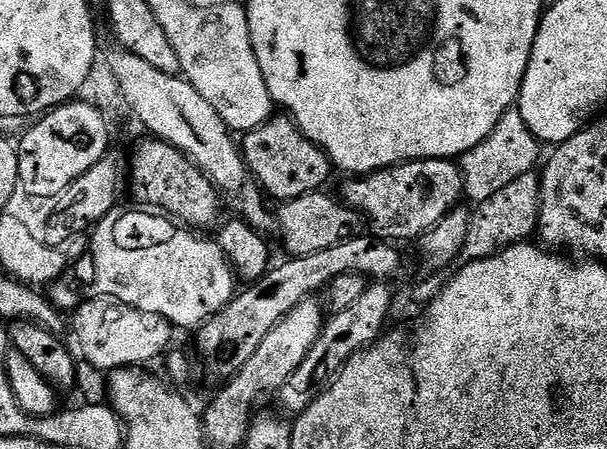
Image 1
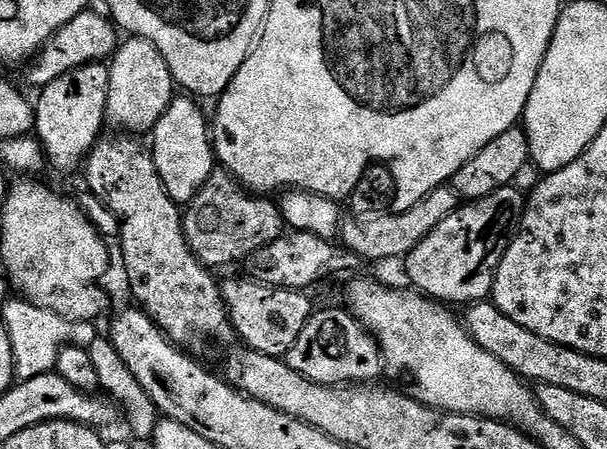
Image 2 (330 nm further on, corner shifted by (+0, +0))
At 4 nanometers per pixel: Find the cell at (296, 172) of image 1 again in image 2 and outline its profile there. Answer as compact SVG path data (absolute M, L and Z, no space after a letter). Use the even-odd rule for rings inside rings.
M219 166L213 168L206 186L183 209L184 237L190 250L209 269L247 261L255 251L275 242L286 225L280 216L280 205L264 194L253 194L236 178Z

